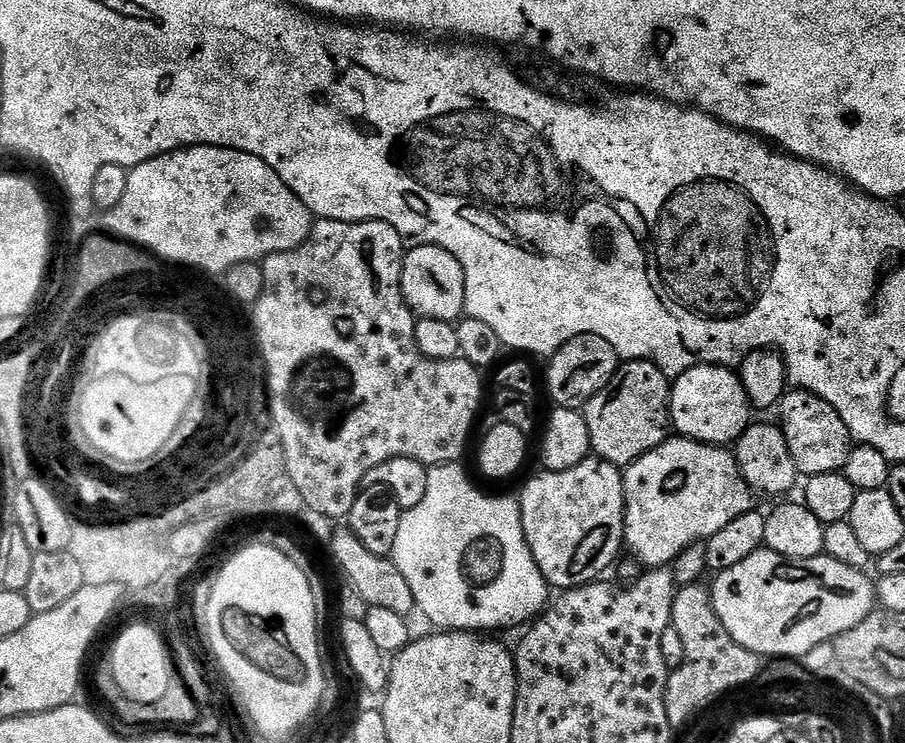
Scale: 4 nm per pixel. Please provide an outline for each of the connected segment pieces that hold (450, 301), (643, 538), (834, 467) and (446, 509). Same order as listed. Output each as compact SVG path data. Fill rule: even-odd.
M421 244L407 249L400 275L400 289L404 301L417 317L451 324L465 315L464 275L460 263L452 254L433 244Z
M669 438L662 446L623 469L624 477L624 548L645 569L668 568L690 546L707 542L722 526L753 511L754 493L742 478L736 457L727 447L700 444L687 438Z
M788 390L778 405L779 412L778 423L784 429L790 458L794 458L794 466L801 477L830 474L843 469L850 451L850 437L842 418L838 418L833 408L809 392Z
M453 462L428 468L426 494L418 506L401 515L390 559L402 578L406 578L418 612L430 623L437 624L437 629L492 634L495 628L527 625L545 611L550 600L550 585L544 581L526 542L519 499L515 495L483 496L460 466Z

